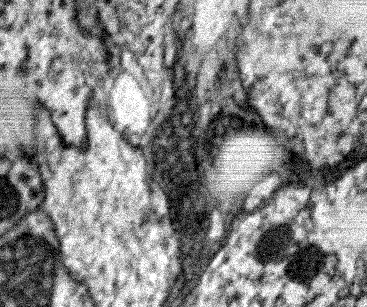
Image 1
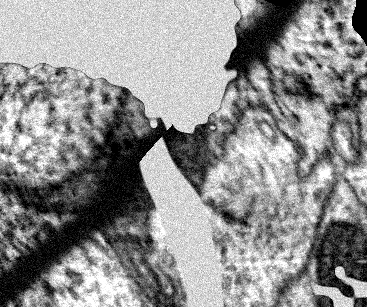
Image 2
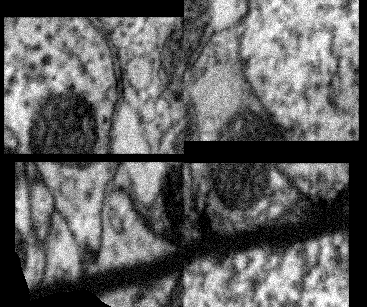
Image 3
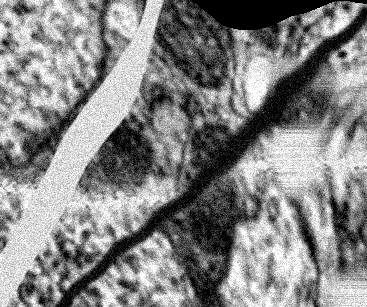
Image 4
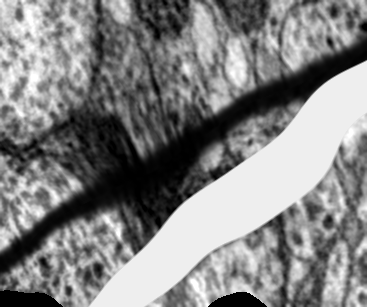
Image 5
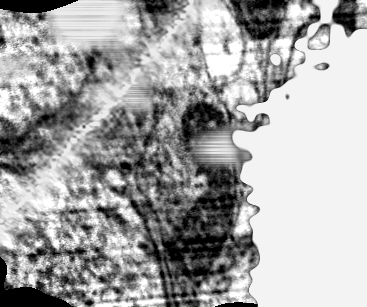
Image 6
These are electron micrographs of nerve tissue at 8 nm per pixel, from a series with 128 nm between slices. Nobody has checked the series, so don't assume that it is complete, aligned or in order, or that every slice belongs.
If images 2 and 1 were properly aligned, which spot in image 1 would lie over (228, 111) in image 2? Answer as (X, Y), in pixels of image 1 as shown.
(126, 146)

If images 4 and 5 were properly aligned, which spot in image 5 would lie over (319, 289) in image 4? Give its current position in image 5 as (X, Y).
(293, 287)

